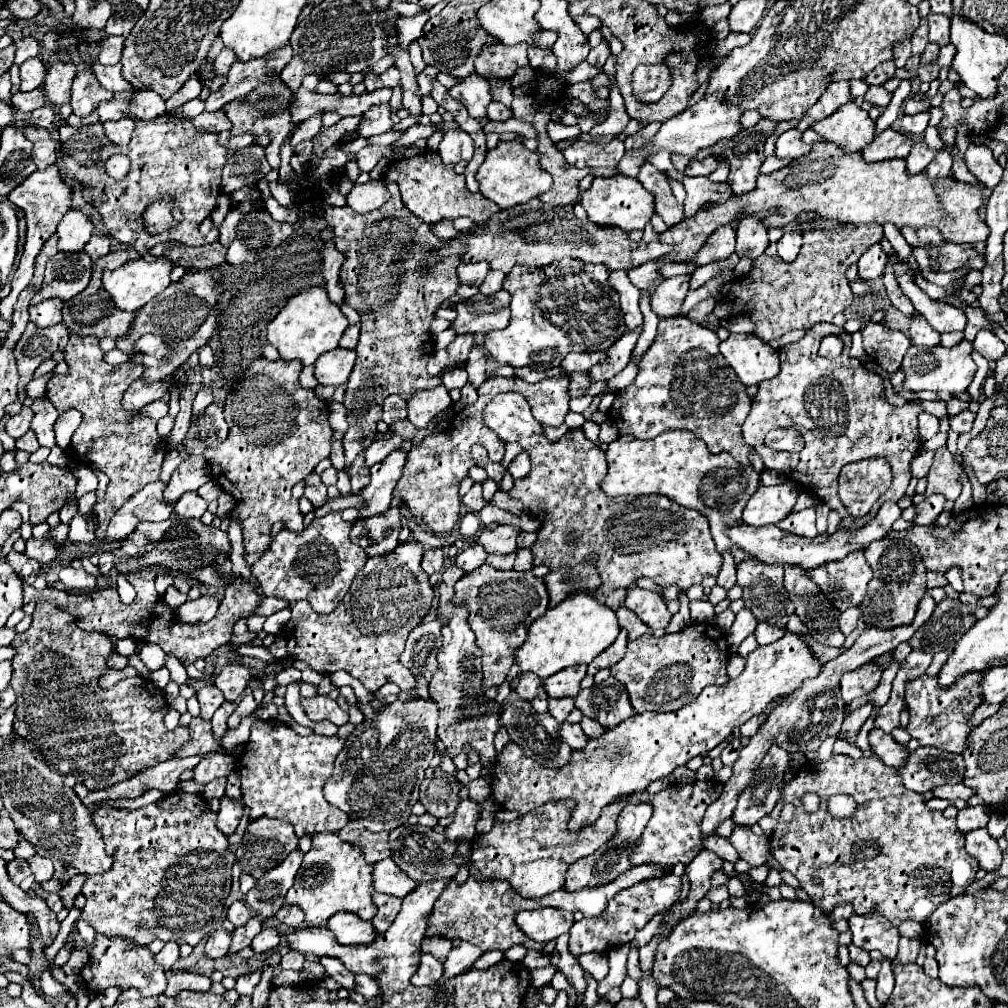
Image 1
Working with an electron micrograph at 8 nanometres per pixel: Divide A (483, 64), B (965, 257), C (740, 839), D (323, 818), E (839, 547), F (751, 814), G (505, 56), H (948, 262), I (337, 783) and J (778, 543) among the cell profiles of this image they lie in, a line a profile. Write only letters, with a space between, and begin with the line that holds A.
A G
B H
C
D
E J
F
I

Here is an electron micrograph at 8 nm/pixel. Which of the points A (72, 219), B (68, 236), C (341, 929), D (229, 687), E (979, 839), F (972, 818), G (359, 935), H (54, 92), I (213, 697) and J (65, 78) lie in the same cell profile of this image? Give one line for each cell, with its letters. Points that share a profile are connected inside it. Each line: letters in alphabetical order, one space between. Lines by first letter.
A B
C G
D
E
F
H J
I

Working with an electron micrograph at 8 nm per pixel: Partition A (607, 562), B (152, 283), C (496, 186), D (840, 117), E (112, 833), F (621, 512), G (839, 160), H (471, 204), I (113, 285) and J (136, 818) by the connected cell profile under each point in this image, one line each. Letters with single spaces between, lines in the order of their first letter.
A F
B I
C
D
E J
G
H

